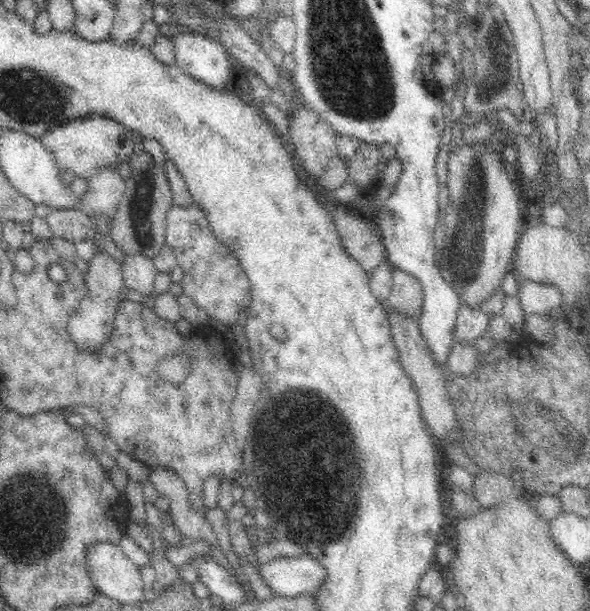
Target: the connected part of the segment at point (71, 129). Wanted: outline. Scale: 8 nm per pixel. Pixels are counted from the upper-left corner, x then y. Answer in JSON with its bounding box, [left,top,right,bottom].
[37,114,135,180]

